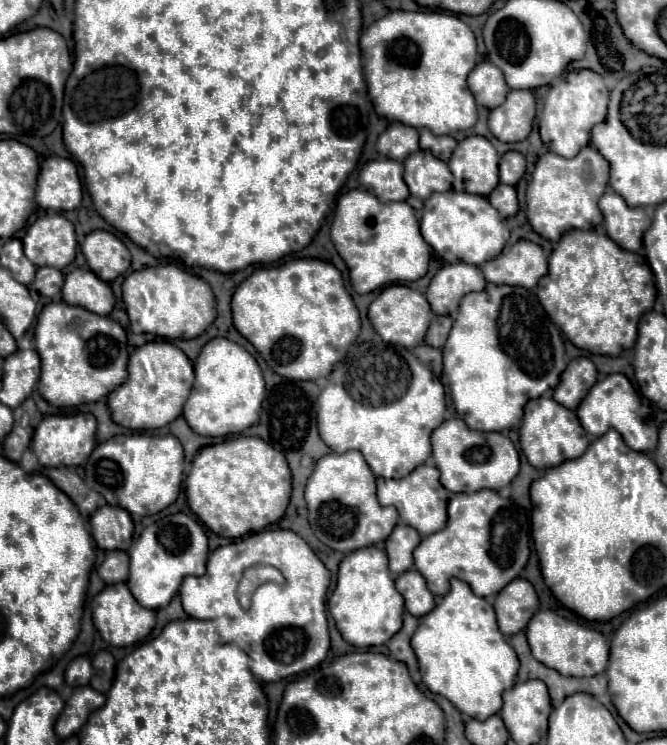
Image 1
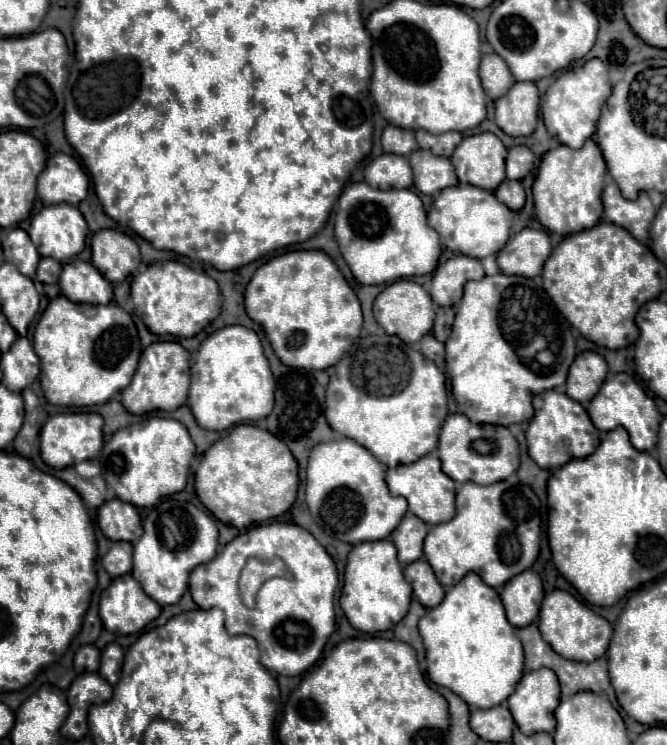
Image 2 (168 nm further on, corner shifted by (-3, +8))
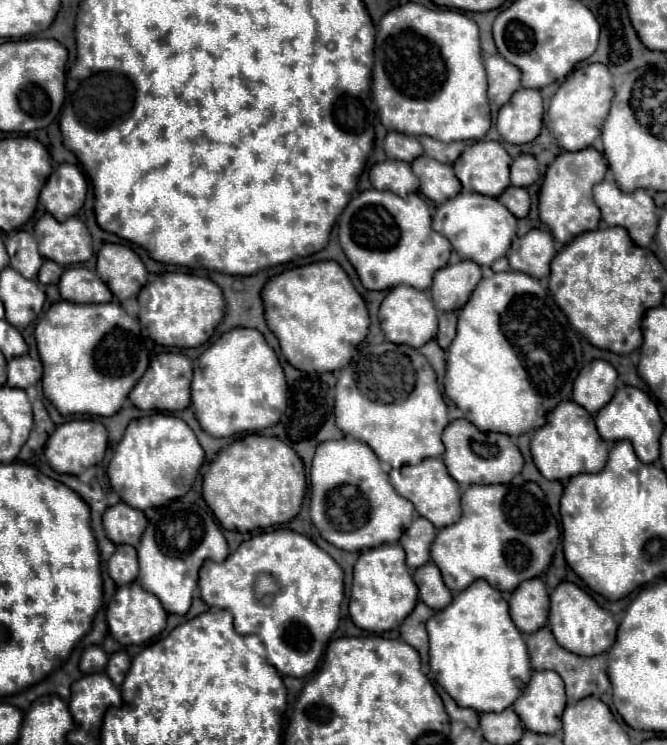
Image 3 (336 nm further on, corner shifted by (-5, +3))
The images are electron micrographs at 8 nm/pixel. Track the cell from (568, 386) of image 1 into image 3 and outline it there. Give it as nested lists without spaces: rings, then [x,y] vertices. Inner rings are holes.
[[[593,360],[591,364],[583,366],[579,378],[575,378],[573,400],[587,412],[595,414],[611,400],[615,392],[615,382],[615,368],[605,360]]]

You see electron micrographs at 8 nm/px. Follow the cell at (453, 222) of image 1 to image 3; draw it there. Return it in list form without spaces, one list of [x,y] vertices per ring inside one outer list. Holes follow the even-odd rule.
[[[461,192],[437,208],[433,216],[433,230],[443,234],[461,258],[471,258],[473,262],[479,262],[479,266],[491,266],[497,258],[503,258],[511,246],[517,230],[517,218],[497,198]]]

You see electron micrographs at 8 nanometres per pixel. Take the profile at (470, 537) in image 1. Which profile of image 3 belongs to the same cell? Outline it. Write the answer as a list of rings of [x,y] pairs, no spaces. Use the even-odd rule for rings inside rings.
[[[535,482],[469,486],[461,496],[461,508],[461,520],[439,530],[431,544],[431,558],[451,592],[461,592],[479,578],[491,582],[495,590],[513,592],[519,582],[539,576],[549,566],[559,526]]]

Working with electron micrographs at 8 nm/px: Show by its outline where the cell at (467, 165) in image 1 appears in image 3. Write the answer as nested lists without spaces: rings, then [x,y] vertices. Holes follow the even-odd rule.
[[[479,140],[471,144],[453,164],[463,190],[499,196],[509,182],[511,156],[499,142]]]

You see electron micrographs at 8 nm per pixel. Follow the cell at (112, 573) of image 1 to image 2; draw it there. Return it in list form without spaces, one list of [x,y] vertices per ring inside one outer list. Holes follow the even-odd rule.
[[[117,541],[109,549],[109,553],[103,557],[103,567],[111,577],[121,577],[125,573],[131,573],[131,551],[133,545],[127,541]]]

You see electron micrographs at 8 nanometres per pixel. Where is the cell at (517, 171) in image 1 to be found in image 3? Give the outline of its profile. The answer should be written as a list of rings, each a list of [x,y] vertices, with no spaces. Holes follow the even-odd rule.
[[[519,154],[511,164],[511,184],[513,186],[531,186],[539,178],[537,160],[531,154]]]

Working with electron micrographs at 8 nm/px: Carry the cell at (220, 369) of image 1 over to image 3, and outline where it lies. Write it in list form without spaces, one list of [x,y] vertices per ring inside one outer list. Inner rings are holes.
[[[233,328],[197,360],[191,382],[191,404],[201,428],[217,438],[253,434],[277,424],[287,408],[285,374],[273,348],[253,328]]]

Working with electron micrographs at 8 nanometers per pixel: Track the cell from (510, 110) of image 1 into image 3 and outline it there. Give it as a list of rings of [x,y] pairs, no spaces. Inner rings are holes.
[[[521,88],[511,96],[511,102],[499,110],[497,130],[505,142],[533,142],[543,126],[543,100],[539,90]]]

